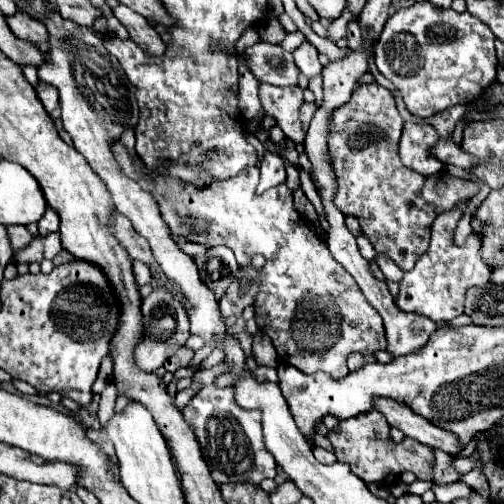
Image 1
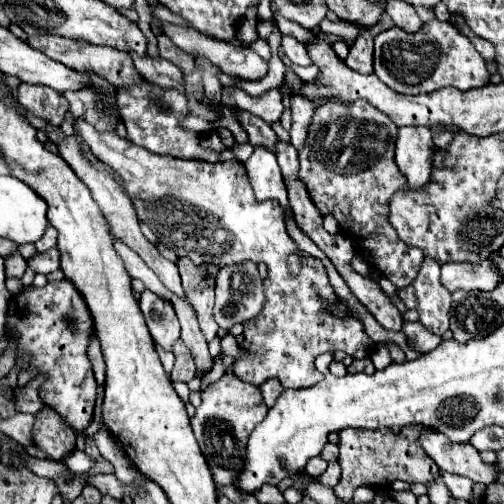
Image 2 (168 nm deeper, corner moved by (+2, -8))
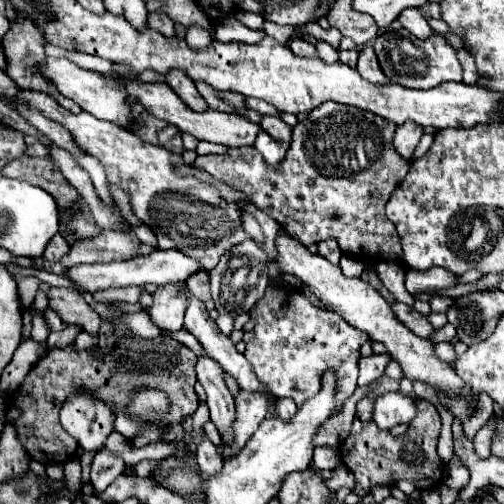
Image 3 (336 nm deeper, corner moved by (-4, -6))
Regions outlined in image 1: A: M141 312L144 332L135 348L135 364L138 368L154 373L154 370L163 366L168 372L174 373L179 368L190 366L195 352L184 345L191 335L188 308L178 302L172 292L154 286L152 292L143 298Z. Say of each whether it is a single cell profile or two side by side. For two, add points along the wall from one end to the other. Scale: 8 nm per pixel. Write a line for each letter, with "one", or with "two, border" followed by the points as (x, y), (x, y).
A: two, border (184, 345), (173, 354), (163, 365)

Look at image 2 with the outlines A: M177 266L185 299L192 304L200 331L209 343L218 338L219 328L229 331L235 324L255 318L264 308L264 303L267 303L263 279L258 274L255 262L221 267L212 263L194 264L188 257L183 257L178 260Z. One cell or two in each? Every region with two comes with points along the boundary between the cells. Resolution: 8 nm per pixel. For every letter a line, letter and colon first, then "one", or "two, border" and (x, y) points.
A: two, border (221, 267), (215, 276), (214, 302), (212, 304), (213, 317), (220, 327)

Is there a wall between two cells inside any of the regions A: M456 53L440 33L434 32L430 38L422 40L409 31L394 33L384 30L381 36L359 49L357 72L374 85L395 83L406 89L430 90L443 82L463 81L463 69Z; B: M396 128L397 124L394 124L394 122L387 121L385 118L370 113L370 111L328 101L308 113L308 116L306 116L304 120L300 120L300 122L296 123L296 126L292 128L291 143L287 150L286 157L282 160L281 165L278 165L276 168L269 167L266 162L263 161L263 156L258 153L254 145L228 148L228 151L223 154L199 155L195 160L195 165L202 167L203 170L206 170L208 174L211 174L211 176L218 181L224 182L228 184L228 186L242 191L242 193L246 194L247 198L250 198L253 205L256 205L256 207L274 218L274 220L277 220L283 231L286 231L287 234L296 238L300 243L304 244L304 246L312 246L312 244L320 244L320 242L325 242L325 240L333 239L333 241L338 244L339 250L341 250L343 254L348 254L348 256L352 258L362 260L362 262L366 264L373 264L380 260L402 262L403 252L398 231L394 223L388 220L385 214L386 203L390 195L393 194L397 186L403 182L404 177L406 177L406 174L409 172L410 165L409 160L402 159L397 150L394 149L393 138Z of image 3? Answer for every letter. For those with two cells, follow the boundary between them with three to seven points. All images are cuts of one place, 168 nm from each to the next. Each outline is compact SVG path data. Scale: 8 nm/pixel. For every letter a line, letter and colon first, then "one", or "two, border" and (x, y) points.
A: two, border (371, 44), (379, 68), (391, 82)
B: one

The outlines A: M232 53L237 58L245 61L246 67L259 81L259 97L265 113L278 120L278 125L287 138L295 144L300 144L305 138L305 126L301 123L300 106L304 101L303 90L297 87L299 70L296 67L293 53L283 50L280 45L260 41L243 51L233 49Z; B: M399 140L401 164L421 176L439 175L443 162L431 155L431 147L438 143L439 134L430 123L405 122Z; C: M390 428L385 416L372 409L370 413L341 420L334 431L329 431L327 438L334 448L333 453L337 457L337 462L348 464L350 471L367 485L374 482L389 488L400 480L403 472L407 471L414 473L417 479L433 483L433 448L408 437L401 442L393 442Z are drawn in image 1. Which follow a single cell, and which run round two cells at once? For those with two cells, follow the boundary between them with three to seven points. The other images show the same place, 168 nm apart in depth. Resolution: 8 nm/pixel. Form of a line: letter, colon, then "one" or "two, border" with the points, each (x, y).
A: two, border (259, 83), (267, 82), (278, 86), (296, 86)
B: one
C: one

